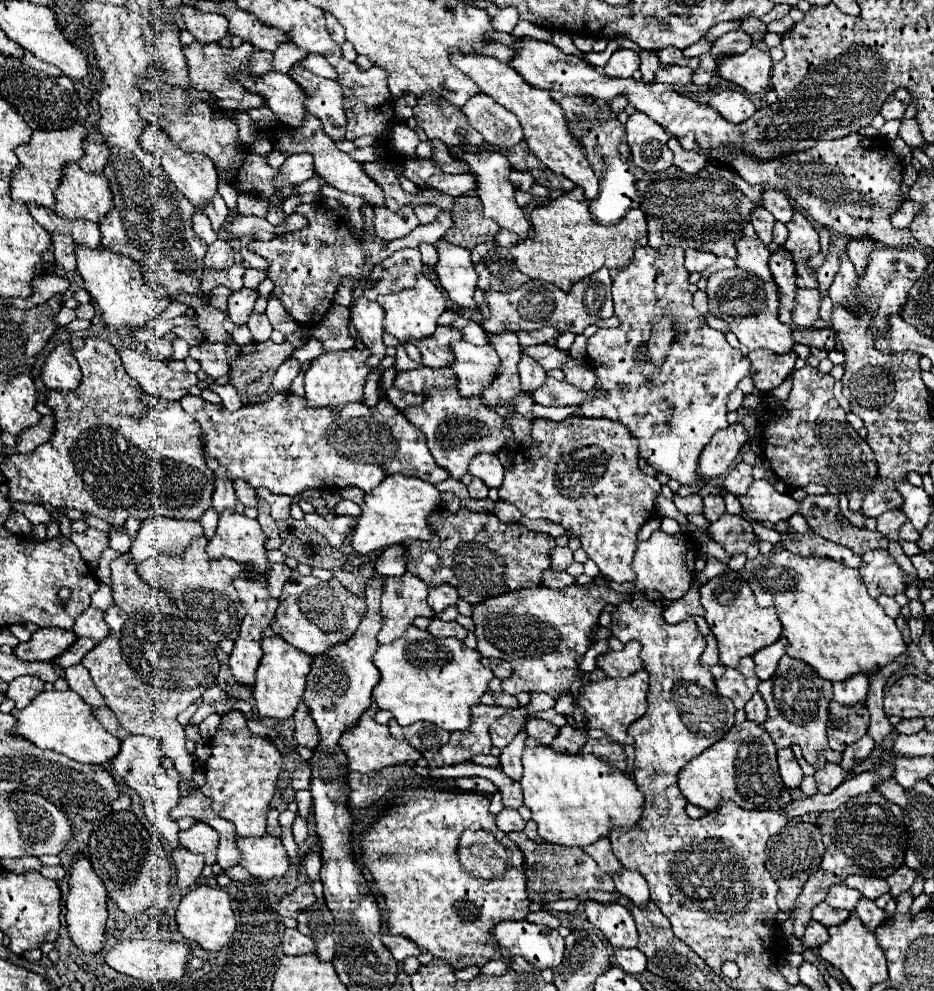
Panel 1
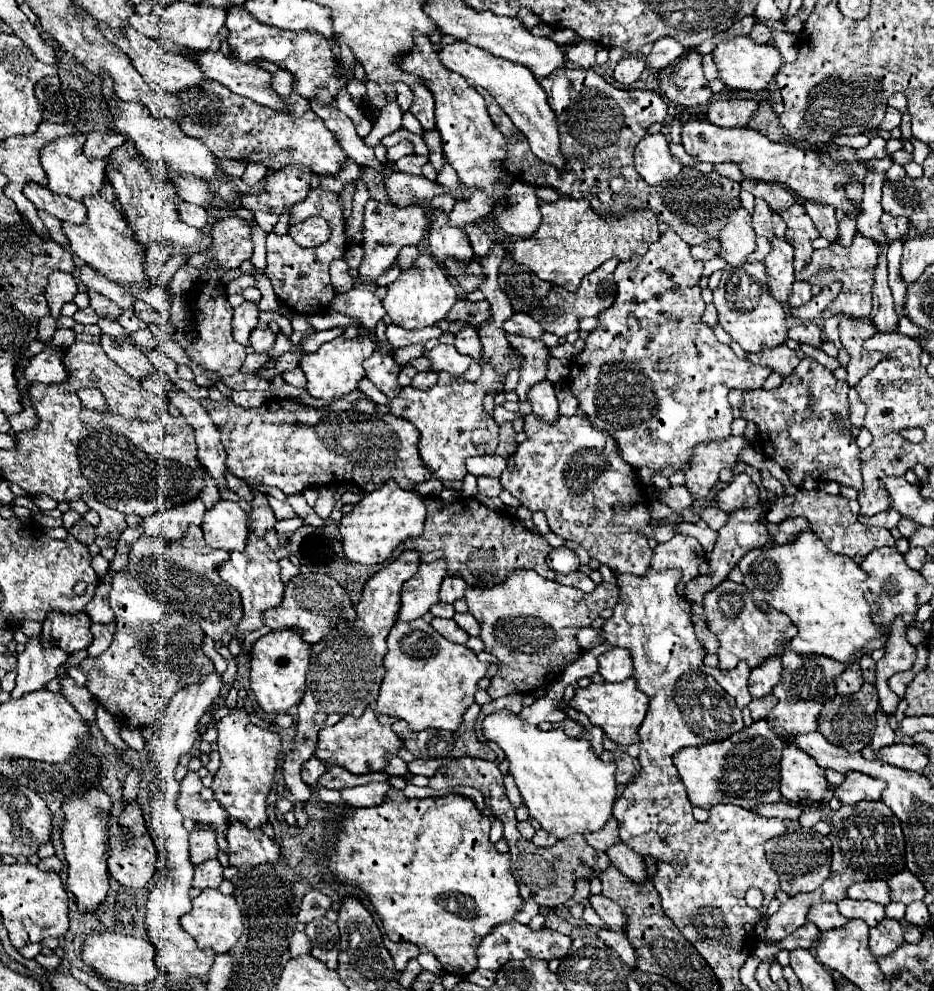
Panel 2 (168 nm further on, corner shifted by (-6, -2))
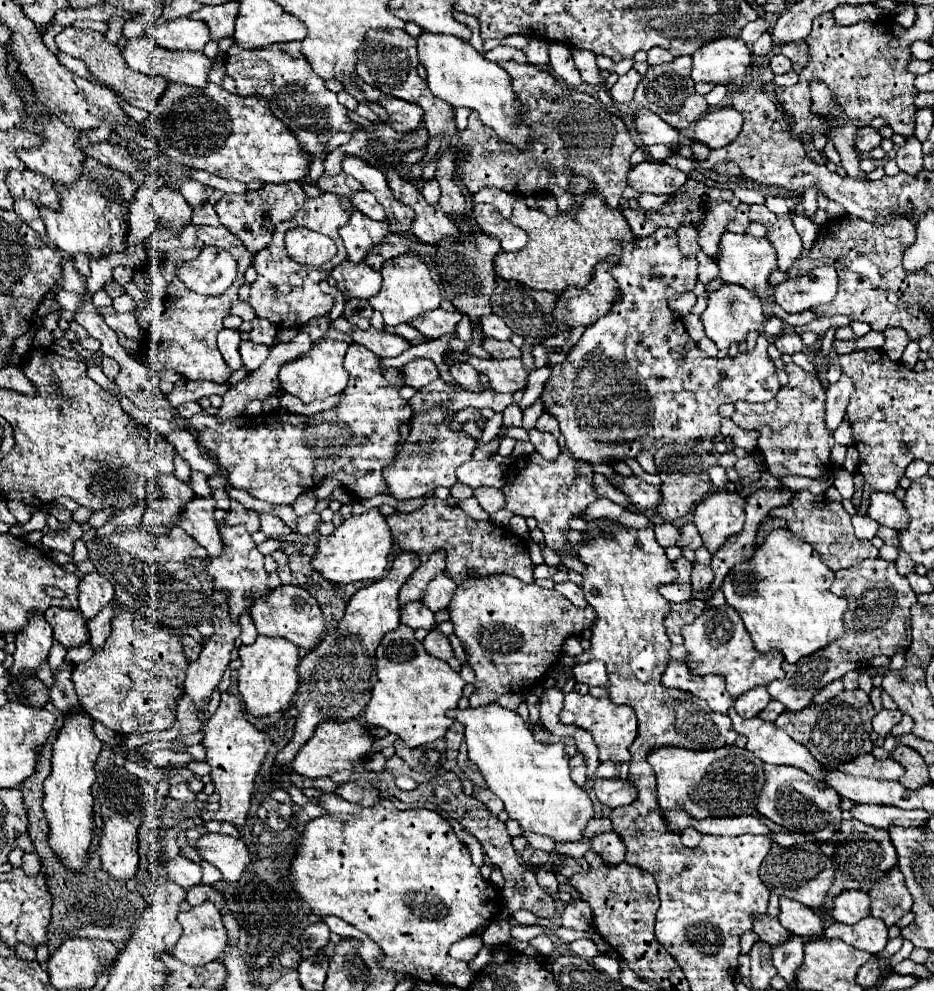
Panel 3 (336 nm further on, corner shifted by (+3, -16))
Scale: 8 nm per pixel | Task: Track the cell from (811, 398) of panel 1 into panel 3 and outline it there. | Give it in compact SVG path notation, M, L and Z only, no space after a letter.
M786 364L788 382L780 388L774 400L764 404L736 402L732 422L744 430L758 434L758 450L764 456L770 474L780 476L808 476L820 478L830 472L830 450L836 444L830 430L824 424L826 392L814 374L804 372L796 364Z

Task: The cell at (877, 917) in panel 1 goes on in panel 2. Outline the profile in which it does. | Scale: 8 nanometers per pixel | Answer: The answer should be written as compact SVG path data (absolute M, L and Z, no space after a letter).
M885 918L885 922L881 922L881 926L869 928L869 946L877 958L891 954L897 946L901 946L901 942L903 942L901 920Z

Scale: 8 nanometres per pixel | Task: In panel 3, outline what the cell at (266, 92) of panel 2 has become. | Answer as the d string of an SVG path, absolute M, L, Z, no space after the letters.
M142 34L138 38L130 38L128 44L122 50L126 64L142 74L148 76L160 76L164 80L170 82L178 82L178 84L188 84L188 86L196 86L196 88L204 88L208 84L208 70L212 66L210 58L204 52L170 52L164 48L158 48L156 44L152 44L152 40Z

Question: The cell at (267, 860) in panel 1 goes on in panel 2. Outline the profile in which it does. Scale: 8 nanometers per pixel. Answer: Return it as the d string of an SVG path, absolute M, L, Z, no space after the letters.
M229 818L229 832L227 832L227 844L229 844L229 864L245 870L259 864L273 864L279 858L279 846L269 836L265 836L261 830L249 830L247 826L241 826L241 822Z

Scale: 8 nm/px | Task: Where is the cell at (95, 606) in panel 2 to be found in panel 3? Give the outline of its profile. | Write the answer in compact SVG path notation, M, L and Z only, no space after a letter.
M98 572L84 574L78 584L78 608L86 620L94 618L102 606L114 598L112 584Z

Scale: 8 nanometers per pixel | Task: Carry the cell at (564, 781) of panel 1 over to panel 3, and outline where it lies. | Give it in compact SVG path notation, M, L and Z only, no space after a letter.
M496 702L480 708L466 708L466 710L452 708L448 710L448 716L464 726L464 742L468 740L468 758L476 764L476 768L484 776L488 788L504 802L504 810L508 812L508 816L516 820L524 828L524 832L552 836L556 844L574 842L582 838L582 830L586 828L586 822L592 818L594 808L586 790L578 788L570 780L570 768L568 768L570 758L564 752L562 742L556 744L538 742L532 736L530 726L520 718L516 710L502 708Z

